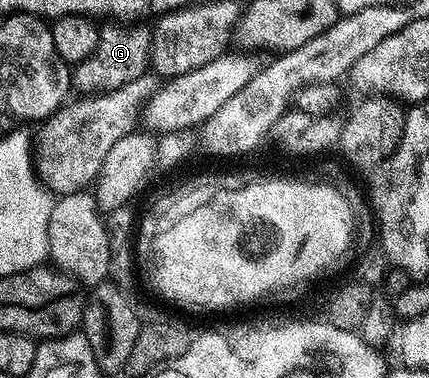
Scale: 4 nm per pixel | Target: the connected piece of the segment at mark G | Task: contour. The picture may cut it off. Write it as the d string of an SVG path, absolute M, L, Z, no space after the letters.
M115 23L104 24L99 30L93 55L72 68L74 92L79 95L108 93L117 91L117 87L125 87L125 83L133 83L133 79L141 79L148 72L151 57L151 29L143 25L146 24L131 23L126 27Z

